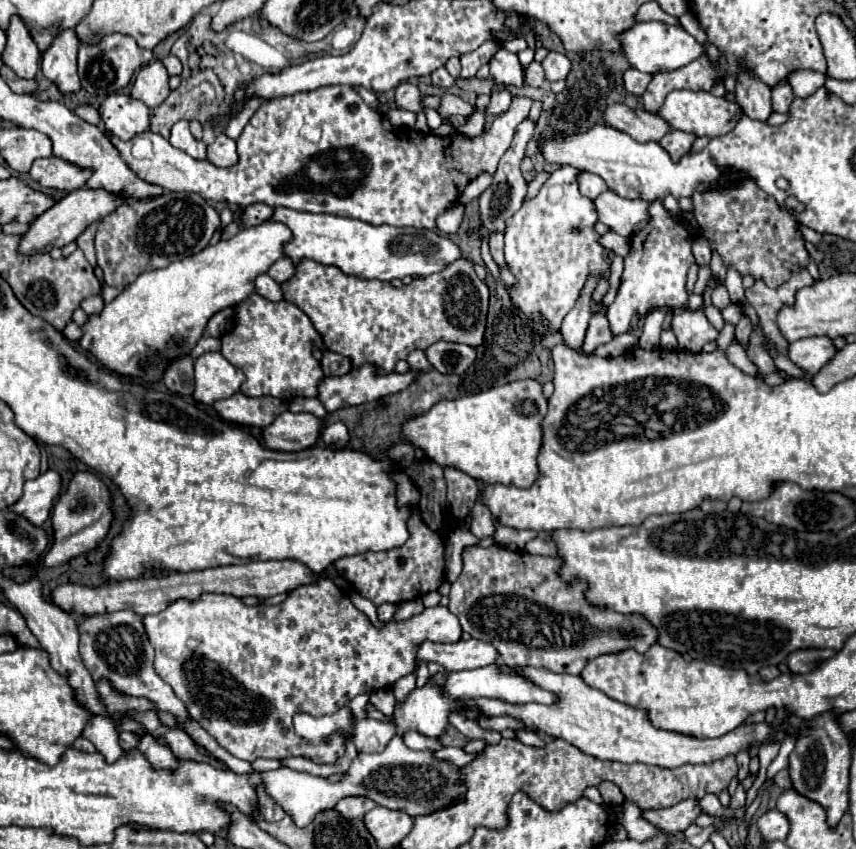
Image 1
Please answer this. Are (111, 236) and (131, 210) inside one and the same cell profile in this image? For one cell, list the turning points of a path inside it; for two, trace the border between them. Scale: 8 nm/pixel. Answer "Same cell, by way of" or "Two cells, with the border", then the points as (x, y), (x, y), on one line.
Same cell, by way of (126, 226)

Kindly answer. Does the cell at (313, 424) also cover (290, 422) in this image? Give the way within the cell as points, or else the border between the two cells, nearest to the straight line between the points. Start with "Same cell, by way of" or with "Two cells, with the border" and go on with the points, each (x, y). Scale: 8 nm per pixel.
Same cell, by way of (300, 429)

